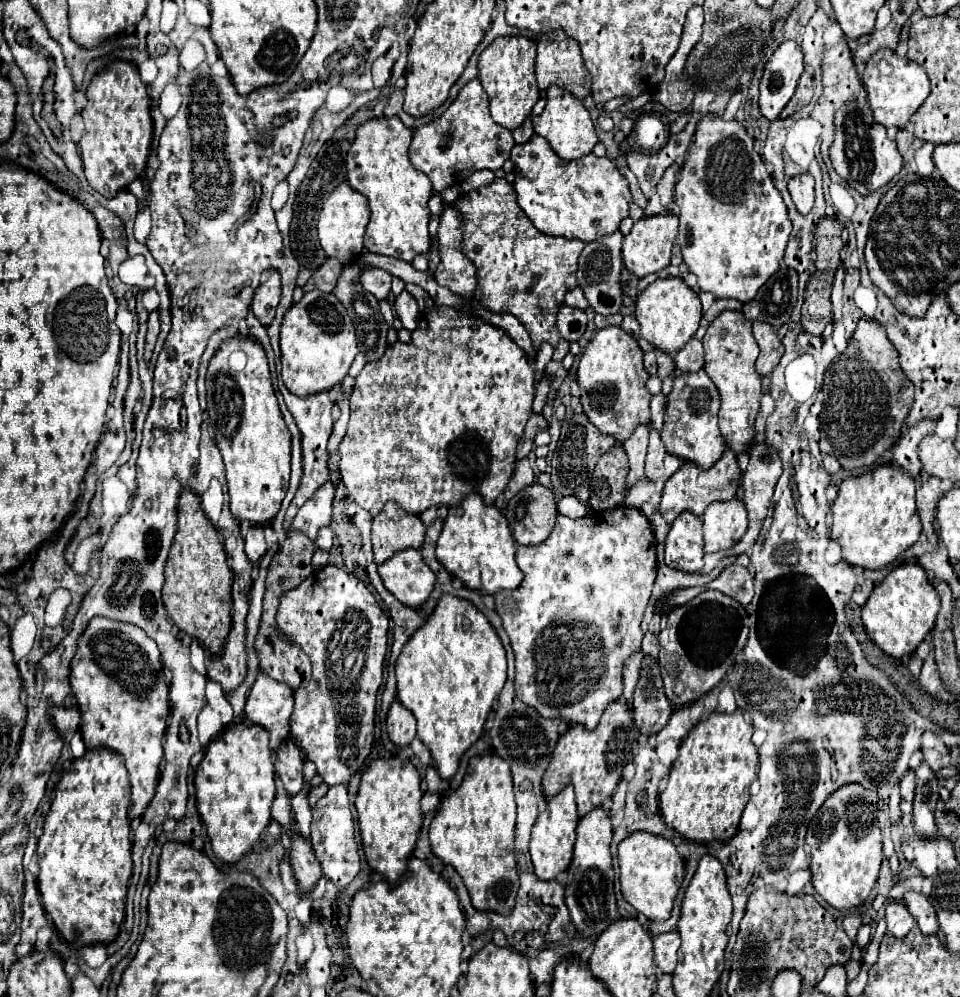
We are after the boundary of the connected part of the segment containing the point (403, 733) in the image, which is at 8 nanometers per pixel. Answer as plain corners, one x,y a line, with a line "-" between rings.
394,701
388,709
386,729
390,739
398,747
408,747
410,741
416,737
416,719
412,711
408,711
400,701

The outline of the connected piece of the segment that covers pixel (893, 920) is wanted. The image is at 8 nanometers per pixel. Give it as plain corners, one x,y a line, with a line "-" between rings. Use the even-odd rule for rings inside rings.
892,901
886,905
886,923
888,933
892,933
894,937
904,937
916,925
916,919
904,903

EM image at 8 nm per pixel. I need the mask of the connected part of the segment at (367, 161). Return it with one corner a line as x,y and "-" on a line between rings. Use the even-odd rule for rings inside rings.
374,117
358,125
356,139
346,155
348,183
368,199
372,211
364,235
364,249
408,263
430,247
428,199
432,197
430,181
408,159
410,141
412,131
400,119

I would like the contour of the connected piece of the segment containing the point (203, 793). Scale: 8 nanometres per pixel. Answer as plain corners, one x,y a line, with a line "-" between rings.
232,723
218,739
206,745
194,779
196,805
220,861
236,863
242,855
250,853
254,841
260,839
264,827
270,823
270,807
276,795
274,777
268,731
256,723

